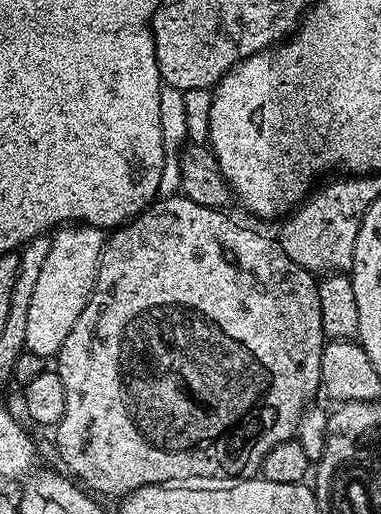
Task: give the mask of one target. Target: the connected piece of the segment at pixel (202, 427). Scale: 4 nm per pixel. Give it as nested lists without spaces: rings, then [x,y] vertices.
[[[184,196],[159,197],[111,234],[114,235],[111,238],[109,235],[102,247],[94,291],[56,355],[56,369],[60,380],[64,380],[64,416],[52,430],[59,460],[83,487],[98,496],[125,496],[142,486],[182,484],[194,480],[190,478],[241,480],[255,477],[262,469],[267,452],[297,435],[294,433],[302,422],[302,409],[314,393],[319,393],[322,384],[320,356],[328,339],[324,324],[320,324],[320,296],[315,275],[286,256],[271,235],[269,238],[266,234],[257,234],[233,222],[221,209],[196,204],[196,200]]]

